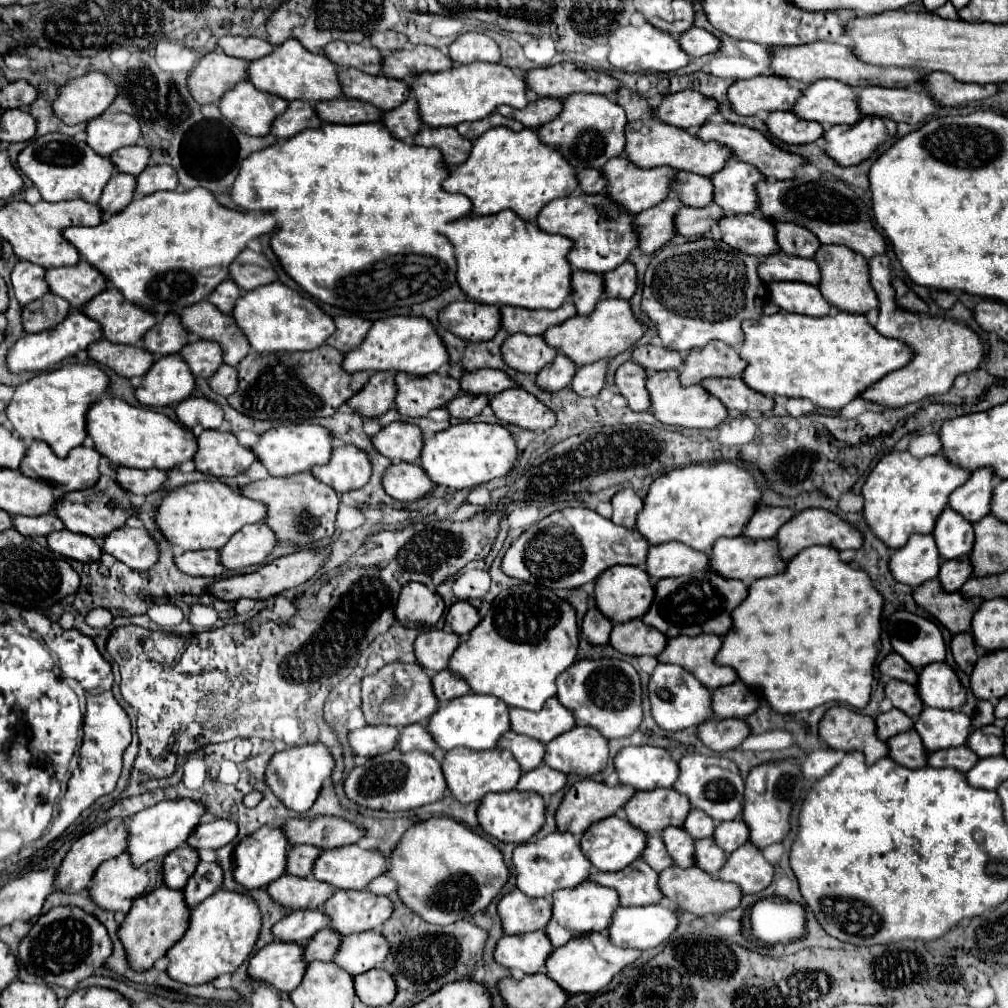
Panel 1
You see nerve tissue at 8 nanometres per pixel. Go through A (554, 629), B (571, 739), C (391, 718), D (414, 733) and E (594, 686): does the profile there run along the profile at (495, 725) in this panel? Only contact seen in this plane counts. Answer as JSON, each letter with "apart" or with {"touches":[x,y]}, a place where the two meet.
{"A":{"touches":[493,696]},"B":"apart","C":{"touches":[435,711]},"D":{"touches":[432,736]},"E":"apart"}

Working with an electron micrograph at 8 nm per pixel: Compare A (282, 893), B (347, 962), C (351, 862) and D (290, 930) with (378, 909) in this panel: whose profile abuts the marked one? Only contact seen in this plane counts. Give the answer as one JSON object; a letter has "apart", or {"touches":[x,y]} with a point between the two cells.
{"A":{"touches":[328,898]},"B":{"touches":[362,932]},"C":{"touches":[349,889]},"D":{"touches":[327,916]}}

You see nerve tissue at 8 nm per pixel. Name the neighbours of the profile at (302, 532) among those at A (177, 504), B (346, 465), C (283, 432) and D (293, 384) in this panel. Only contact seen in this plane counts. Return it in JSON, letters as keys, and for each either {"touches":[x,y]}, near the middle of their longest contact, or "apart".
{"A":{"touches":[255,500]},"B":{"touches":[321,481]},"C":{"touches":[289,475]},"D":"apart"}

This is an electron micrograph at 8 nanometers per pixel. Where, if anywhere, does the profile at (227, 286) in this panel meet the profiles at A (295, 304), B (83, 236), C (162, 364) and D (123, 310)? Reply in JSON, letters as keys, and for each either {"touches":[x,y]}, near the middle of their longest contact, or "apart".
{"A":{"touches":[235,301]},"B":{"touches":[216,287]},"C":"apart","D":"apart"}

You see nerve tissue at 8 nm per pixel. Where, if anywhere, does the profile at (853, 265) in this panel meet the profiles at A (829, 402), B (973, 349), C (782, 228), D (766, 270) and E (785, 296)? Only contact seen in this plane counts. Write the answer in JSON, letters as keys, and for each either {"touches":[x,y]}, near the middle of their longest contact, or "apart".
{"A":{"touches":[854,313]},"B":{"touches":[871,285]},"C":{"touches":[816,250]},"D":{"touches":[818,269]},"E":{"touches":[822,296]}}

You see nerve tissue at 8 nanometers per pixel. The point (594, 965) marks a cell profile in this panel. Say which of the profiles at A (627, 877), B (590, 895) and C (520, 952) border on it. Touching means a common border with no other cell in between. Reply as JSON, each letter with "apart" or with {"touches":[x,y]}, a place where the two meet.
{"A":"apart","B":{"touches":[579,935]},"C":{"touches":[548,958]}}

